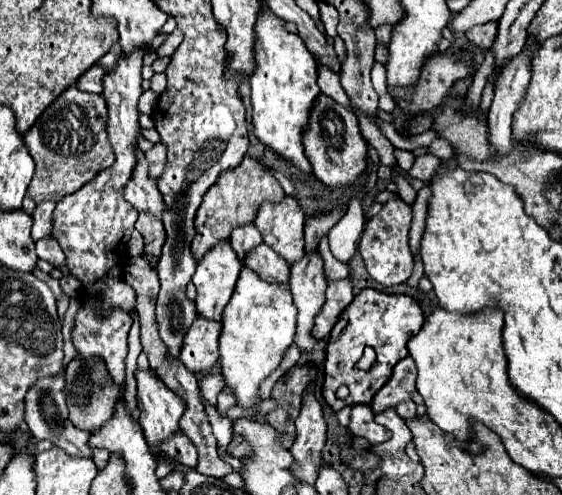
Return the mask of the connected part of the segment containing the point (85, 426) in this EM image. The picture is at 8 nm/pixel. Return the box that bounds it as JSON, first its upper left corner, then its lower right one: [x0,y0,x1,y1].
[64,357,118,431]

